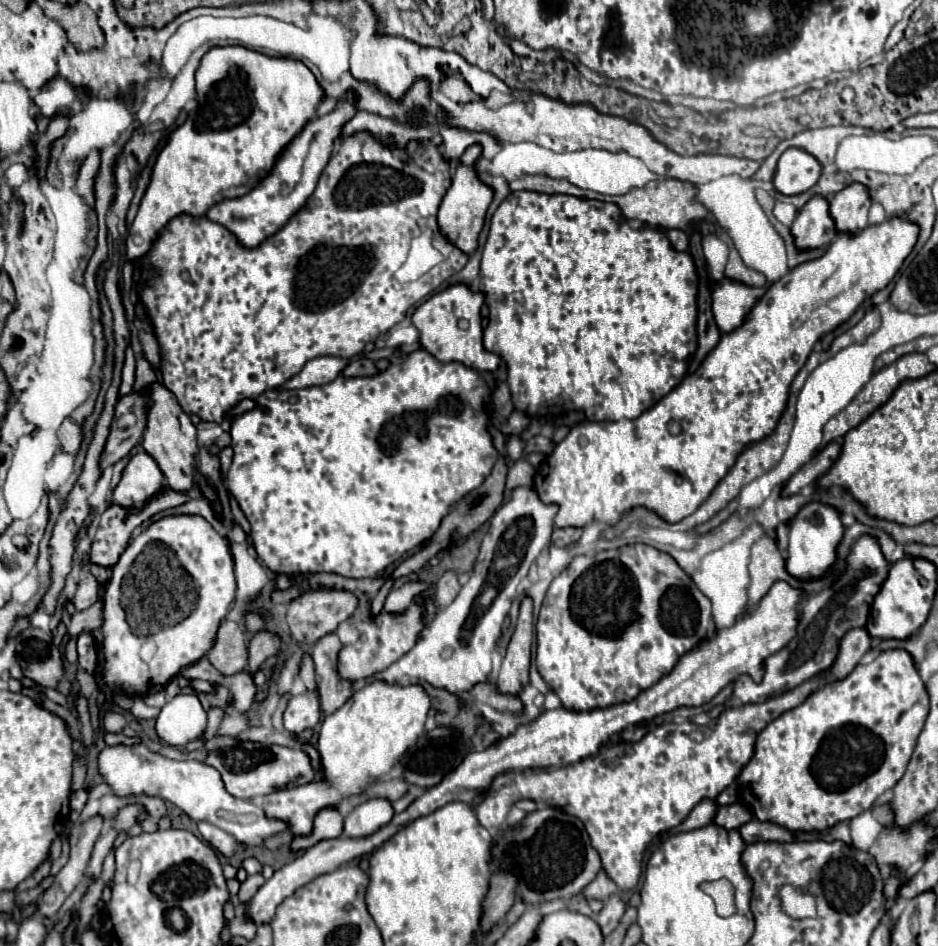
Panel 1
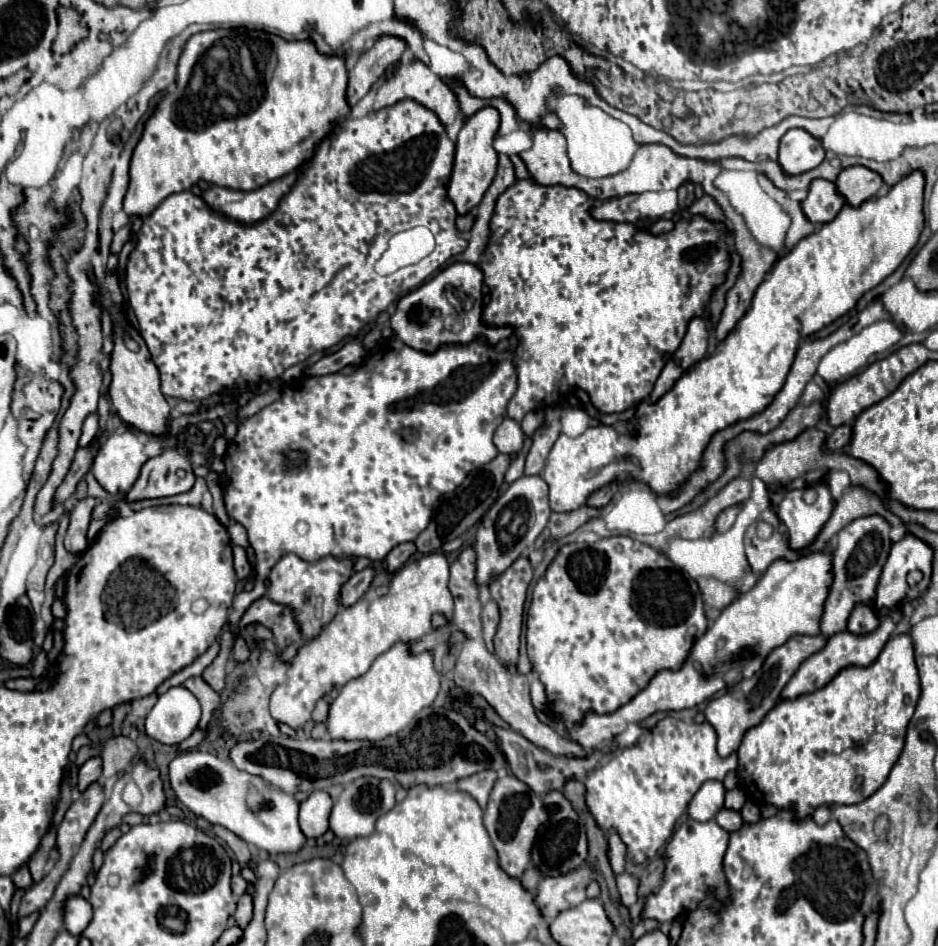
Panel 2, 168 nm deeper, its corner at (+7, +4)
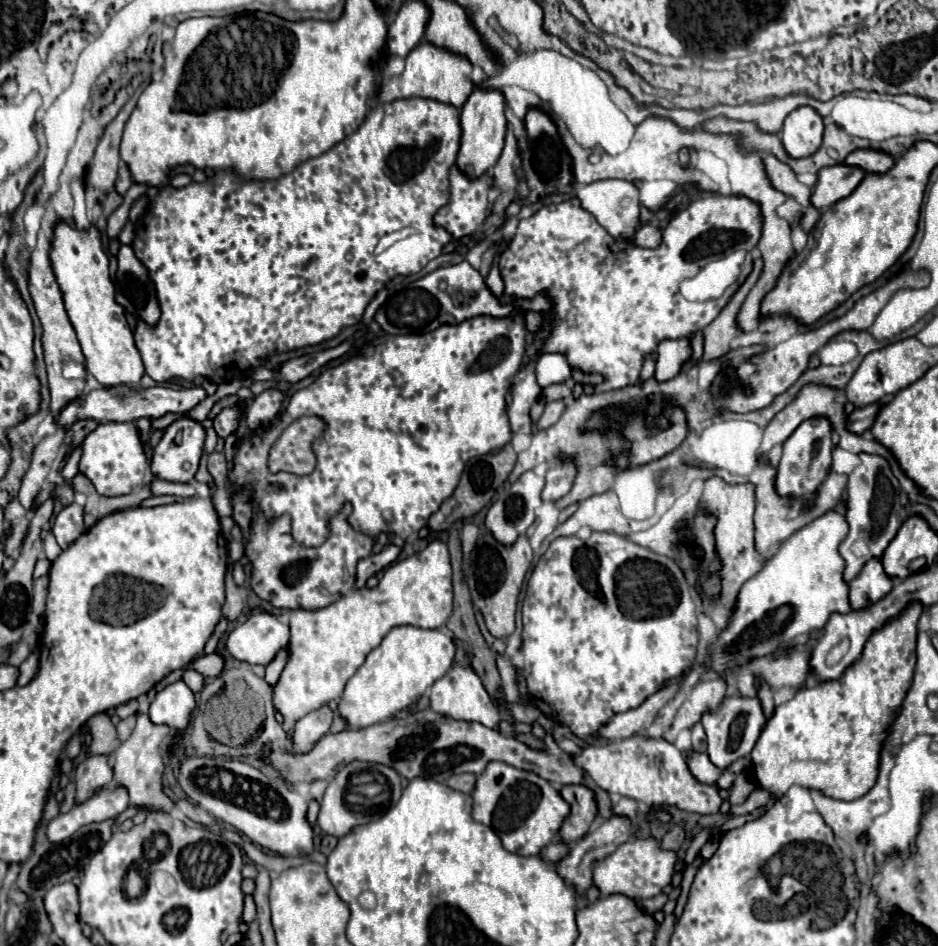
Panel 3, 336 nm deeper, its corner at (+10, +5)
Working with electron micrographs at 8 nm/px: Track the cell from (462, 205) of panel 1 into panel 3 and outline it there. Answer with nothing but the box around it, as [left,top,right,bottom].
[456,87,506,179]

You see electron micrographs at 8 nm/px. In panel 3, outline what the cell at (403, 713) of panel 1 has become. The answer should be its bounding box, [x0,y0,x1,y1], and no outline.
[338,625,456,727]

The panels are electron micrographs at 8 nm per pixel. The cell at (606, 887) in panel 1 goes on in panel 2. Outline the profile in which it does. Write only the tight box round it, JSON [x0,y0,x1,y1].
[607,830,625,874]

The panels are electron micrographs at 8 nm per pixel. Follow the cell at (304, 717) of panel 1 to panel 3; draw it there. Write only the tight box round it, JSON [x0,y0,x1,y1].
[274,539,452,725]

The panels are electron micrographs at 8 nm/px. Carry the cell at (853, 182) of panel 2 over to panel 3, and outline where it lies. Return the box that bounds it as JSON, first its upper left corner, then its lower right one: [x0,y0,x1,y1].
[846,149,894,173]

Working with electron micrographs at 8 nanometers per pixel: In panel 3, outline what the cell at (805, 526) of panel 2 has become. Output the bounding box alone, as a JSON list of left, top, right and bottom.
[776,417,832,503]

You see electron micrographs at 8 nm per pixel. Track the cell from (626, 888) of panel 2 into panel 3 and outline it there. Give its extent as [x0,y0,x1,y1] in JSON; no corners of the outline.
[592,837,678,901]

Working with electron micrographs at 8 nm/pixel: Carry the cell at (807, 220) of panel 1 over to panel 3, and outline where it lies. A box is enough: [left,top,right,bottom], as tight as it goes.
[812,163,866,209]

